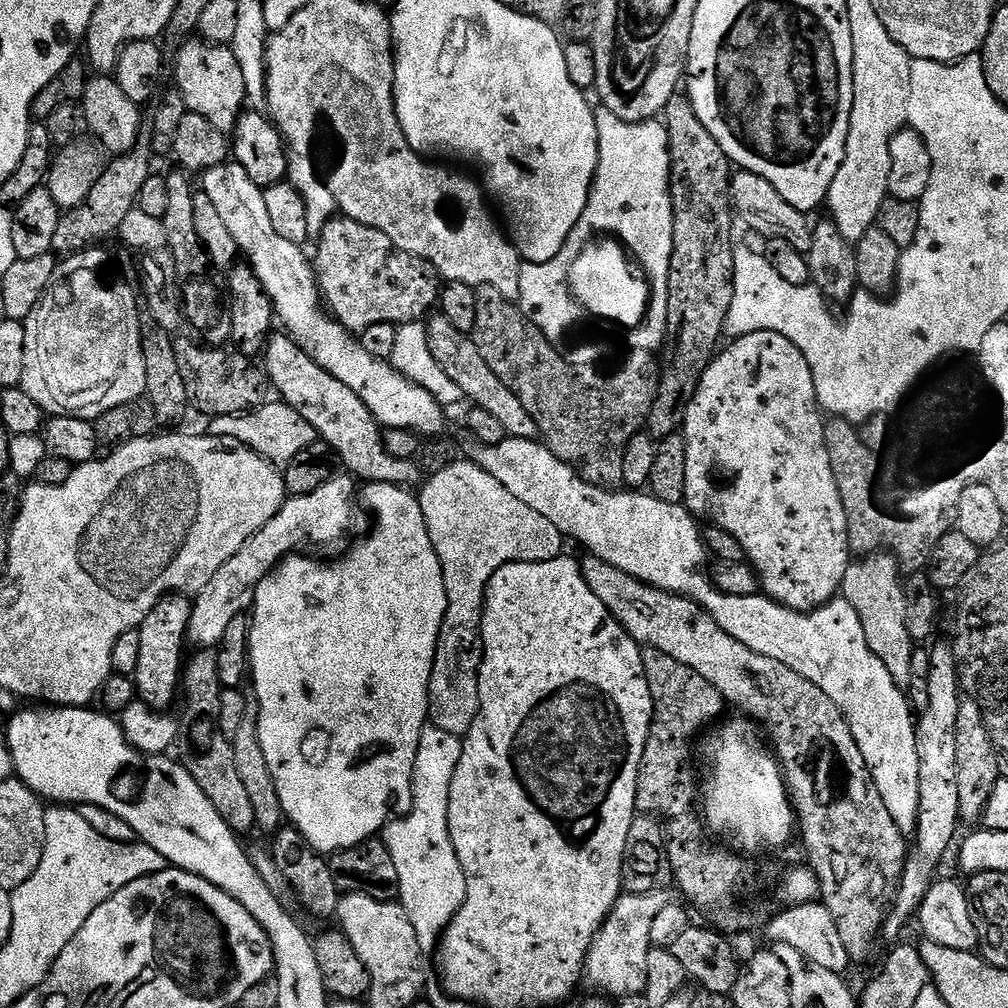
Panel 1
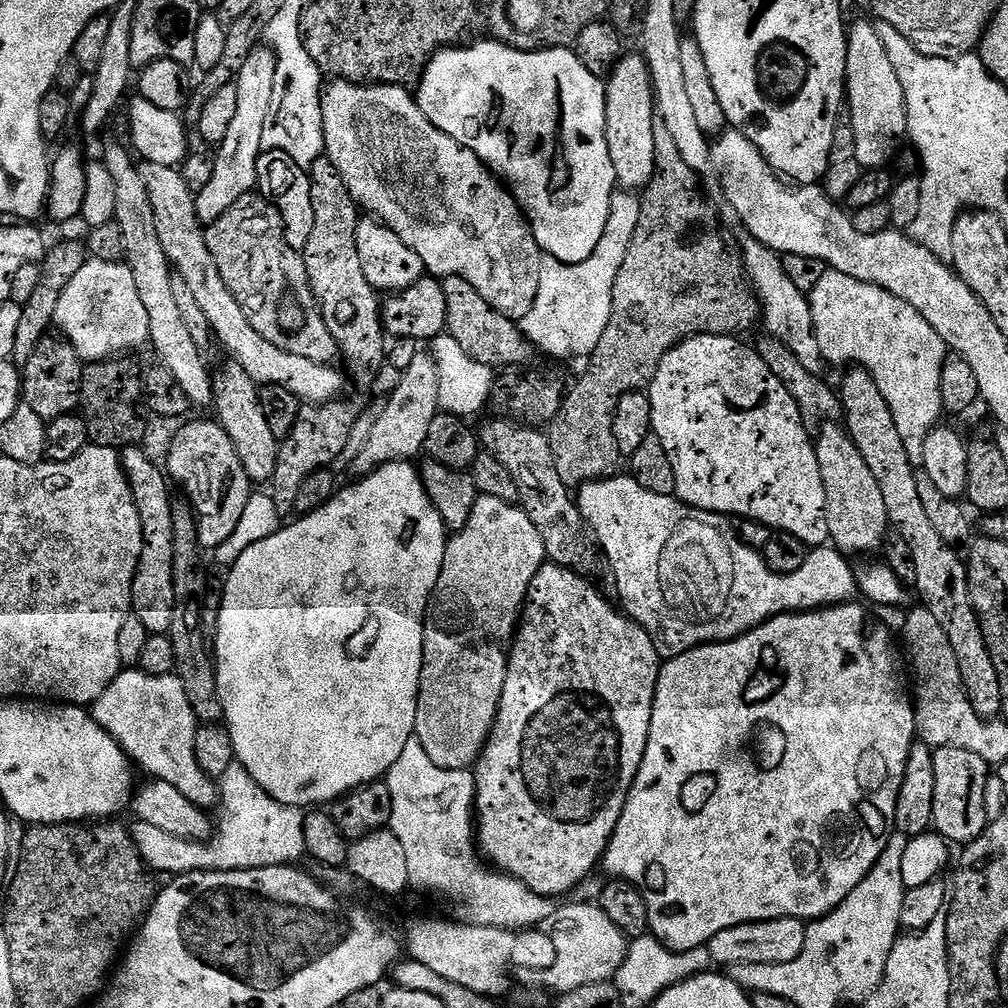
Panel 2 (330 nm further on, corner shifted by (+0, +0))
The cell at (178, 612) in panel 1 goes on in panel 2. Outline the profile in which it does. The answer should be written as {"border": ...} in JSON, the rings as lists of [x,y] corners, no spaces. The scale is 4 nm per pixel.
{"border":[[[137,446],[120,452],[120,465],[124,468],[132,497],[138,506],[138,518],[142,522],[142,538],[144,539],[142,554],[138,558],[138,570],[134,574],[132,583],[131,615],[136,616],[138,622],[142,622],[142,626],[146,626],[149,634],[168,634],[174,626],[174,514],[172,513],[174,495],[172,496],[171,490],[168,489],[170,480],[165,469],[161,465],[159,468],[143,452],[144,450],[143,447]]]}

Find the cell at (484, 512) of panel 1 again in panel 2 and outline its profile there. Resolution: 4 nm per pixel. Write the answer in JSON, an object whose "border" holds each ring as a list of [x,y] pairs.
{"border":[[[477,495],[470,522],[448,541],[440,577],[424,614],[424,661],[415,739],[422,742],[434,766],[468,770],[483,754],[502,702],[514,637],[534,578],[545,563],[542,534],[523,507],[502,502],[502,498]]]}

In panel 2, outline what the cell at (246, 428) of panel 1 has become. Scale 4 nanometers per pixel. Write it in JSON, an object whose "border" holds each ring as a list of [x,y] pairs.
{"border":[[[212,418],[191,420],[184,422],[189,422],[189,424],[181,423],[179,425],[181,428],[177,430],[176,437],[173,438],[172,445],[168,448],[166,472],[175,483],[177,480],[184,487],[183,495],[190,501],[192,510],[196,514],[201,549],[215,550],[230,538],[235,527],[238,526],[238,522],[241,521],[246,504],[254,493],[254,481],[246,474],[246,470],[242,466],[242,458],[238,458],[238,450],[234,450],[234,442],[230,442],[226,430],[219,422]]]}

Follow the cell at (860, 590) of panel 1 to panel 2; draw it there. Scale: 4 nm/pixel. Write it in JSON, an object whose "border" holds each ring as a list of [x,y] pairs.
{"border":[[[829,422],[819,425],[817,432],[820,433],[815,433],[814,443],[818,470],[822,474],[822,486],[826,490],[829,541],[845,554],[879,553],[890,535],[890,525],[878,478],[874,478],[870,466],[866,466],[862,450],[854,446],[852,436],[843,423]]]}

